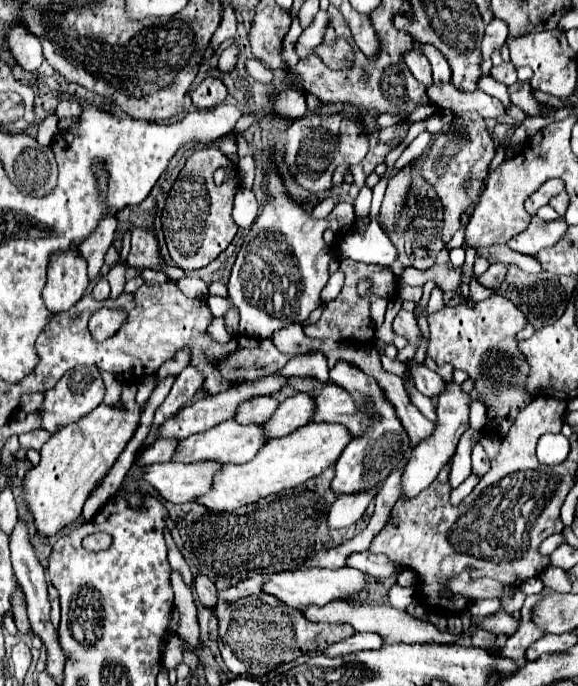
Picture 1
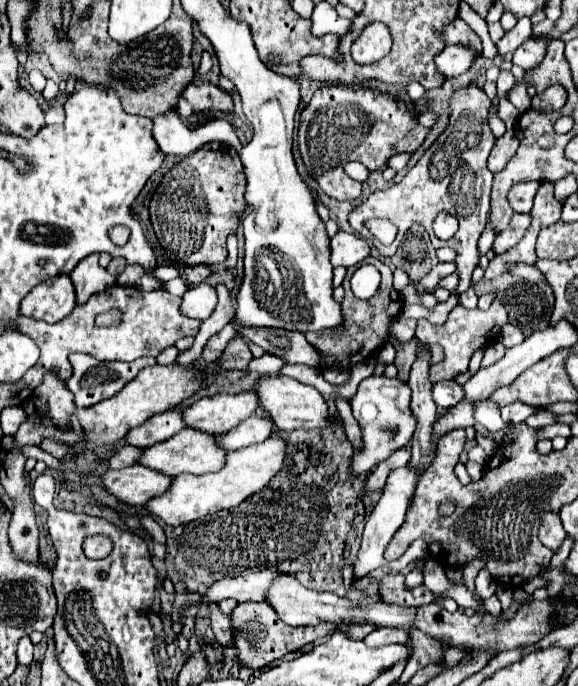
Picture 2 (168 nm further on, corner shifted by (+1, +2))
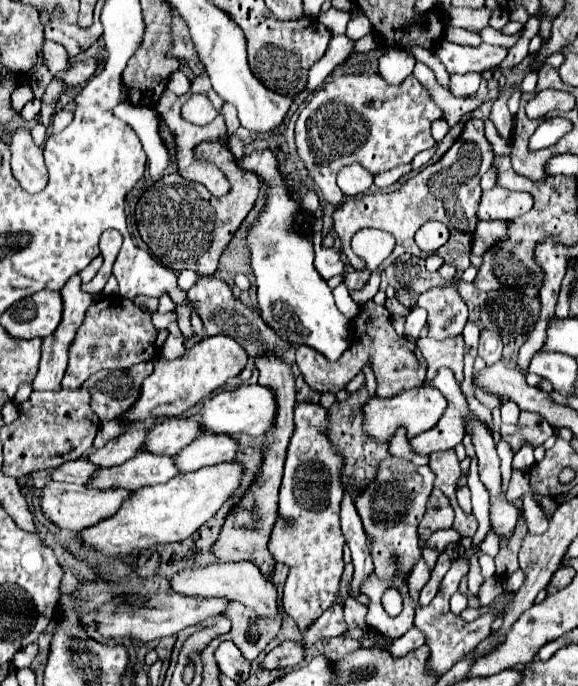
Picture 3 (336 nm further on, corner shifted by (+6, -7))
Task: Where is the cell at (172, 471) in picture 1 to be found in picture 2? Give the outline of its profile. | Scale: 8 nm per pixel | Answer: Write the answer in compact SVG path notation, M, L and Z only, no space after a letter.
M131 465L119 471L105 471L99 475L99 479L107 493L125 505L143 505L151 497L161 495L171 483L171 477L143 465Z

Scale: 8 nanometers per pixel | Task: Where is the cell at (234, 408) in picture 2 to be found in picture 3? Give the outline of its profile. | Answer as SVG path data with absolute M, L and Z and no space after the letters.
M168 418L156 422L148 432L148 450L156 454L178 454L202 434L194 418Z

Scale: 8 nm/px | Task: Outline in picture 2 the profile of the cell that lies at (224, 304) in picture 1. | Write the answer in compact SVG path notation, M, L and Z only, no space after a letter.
M199 283L183 295L181 313L189 315L193 319L205 321L213 313L215 305L217 305L217 291L207 283Z

